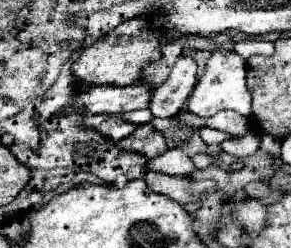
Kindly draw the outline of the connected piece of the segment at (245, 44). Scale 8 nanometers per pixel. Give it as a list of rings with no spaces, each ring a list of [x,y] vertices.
[[[242,39],[234,43],[234,51],[240,53],[244,59],[250,59],[252,55],[272,55],[274,43],[258,41],[258,39]]]

